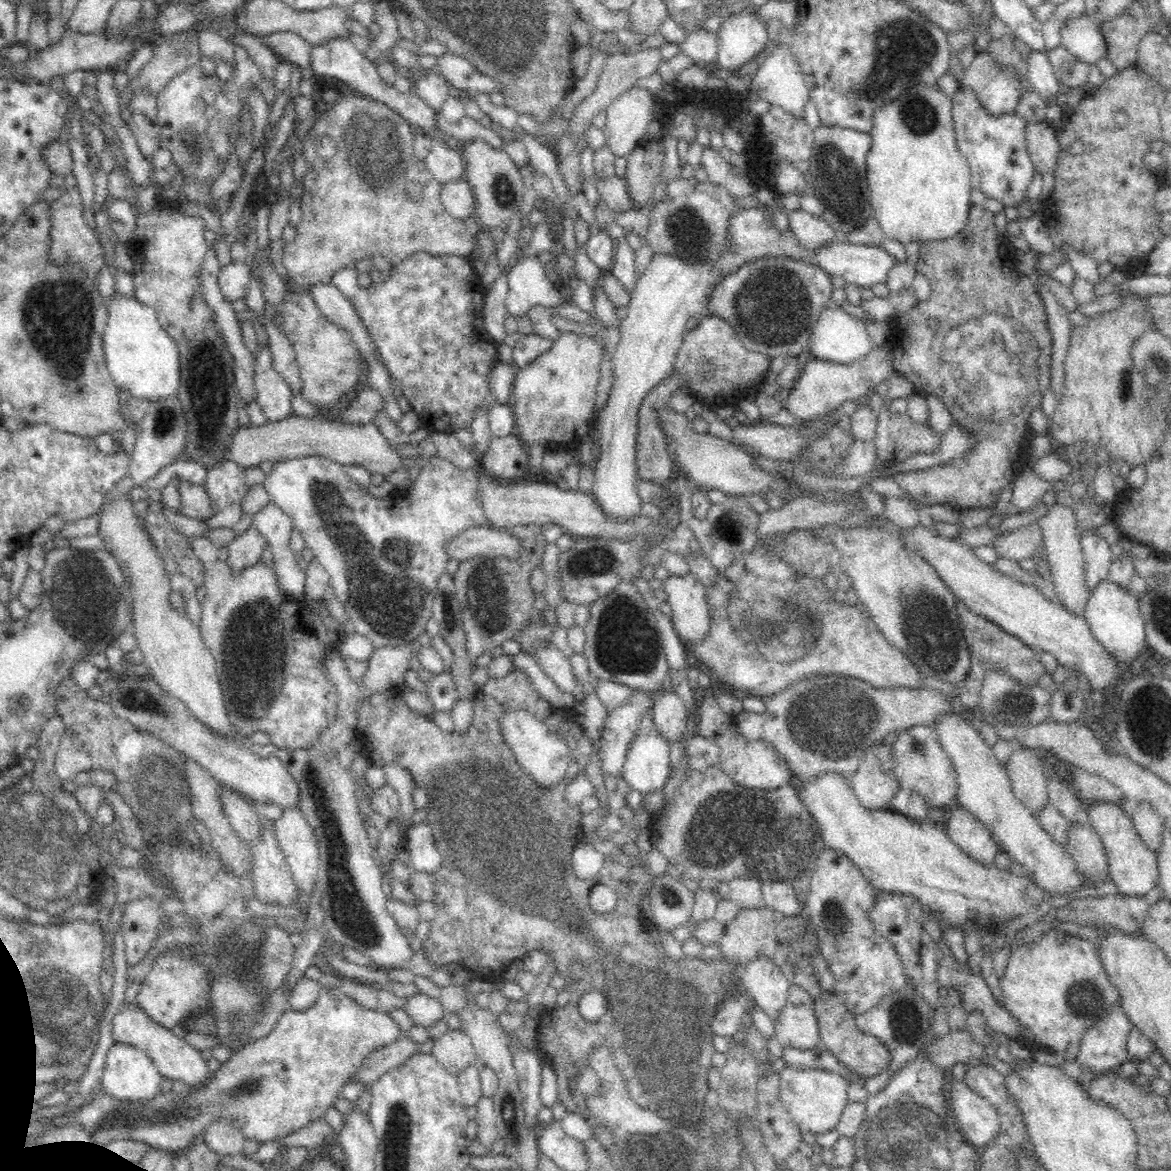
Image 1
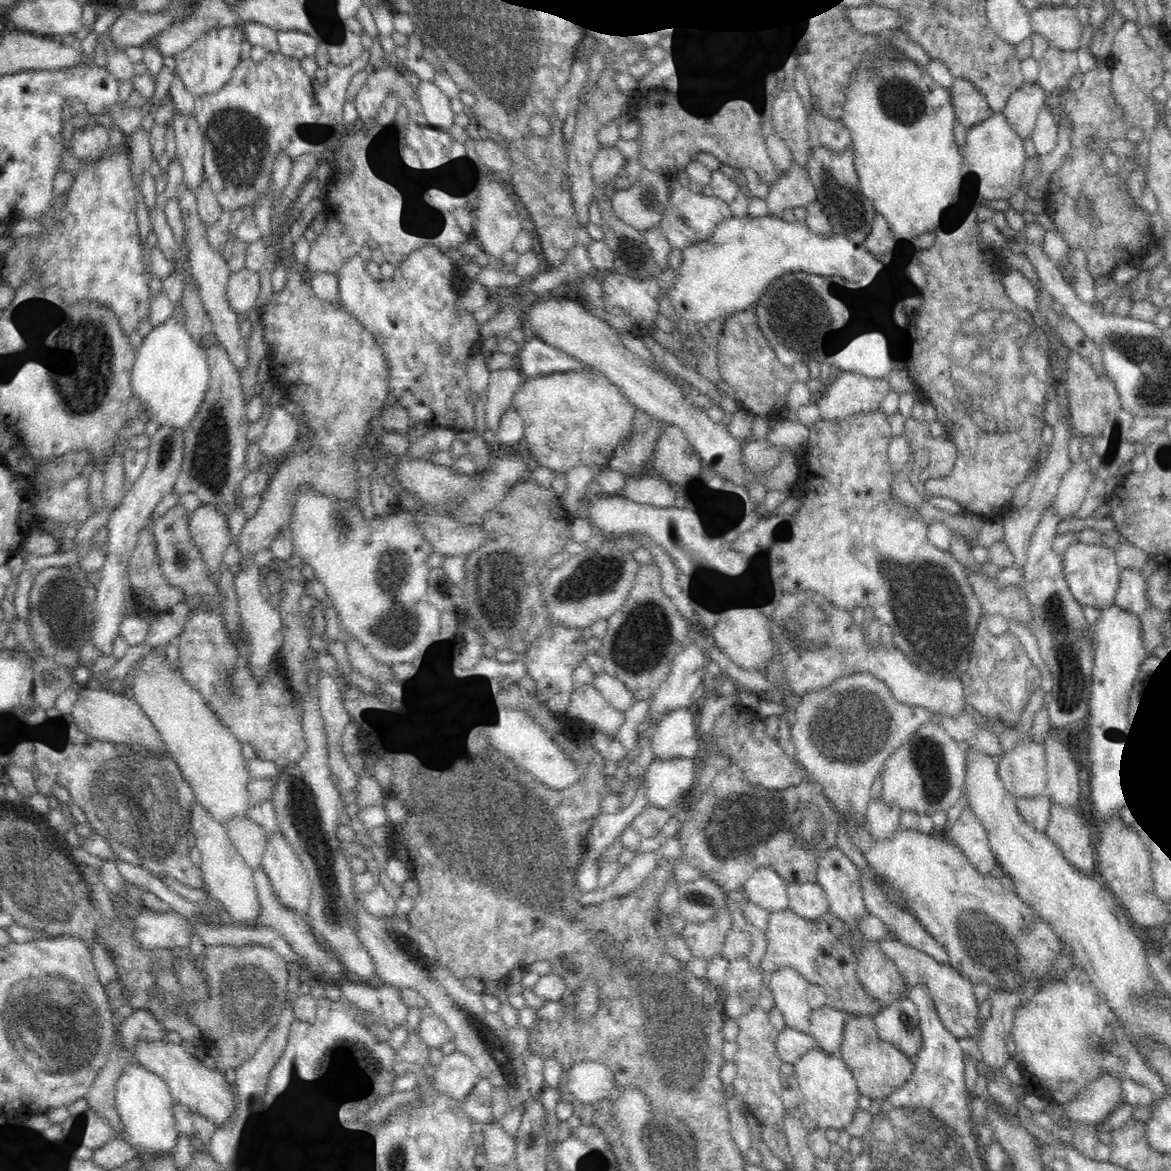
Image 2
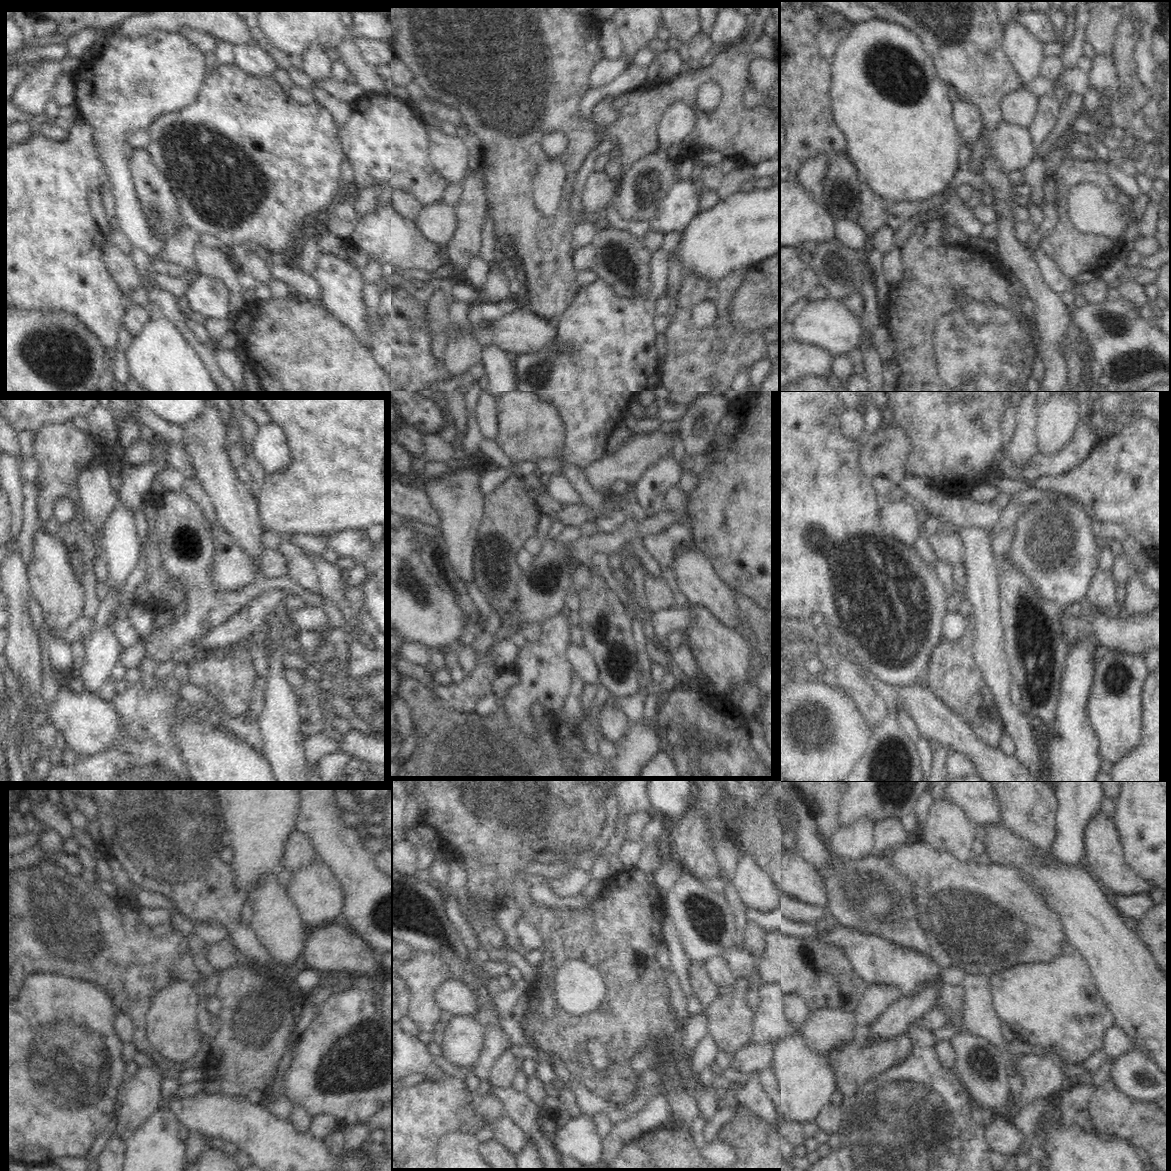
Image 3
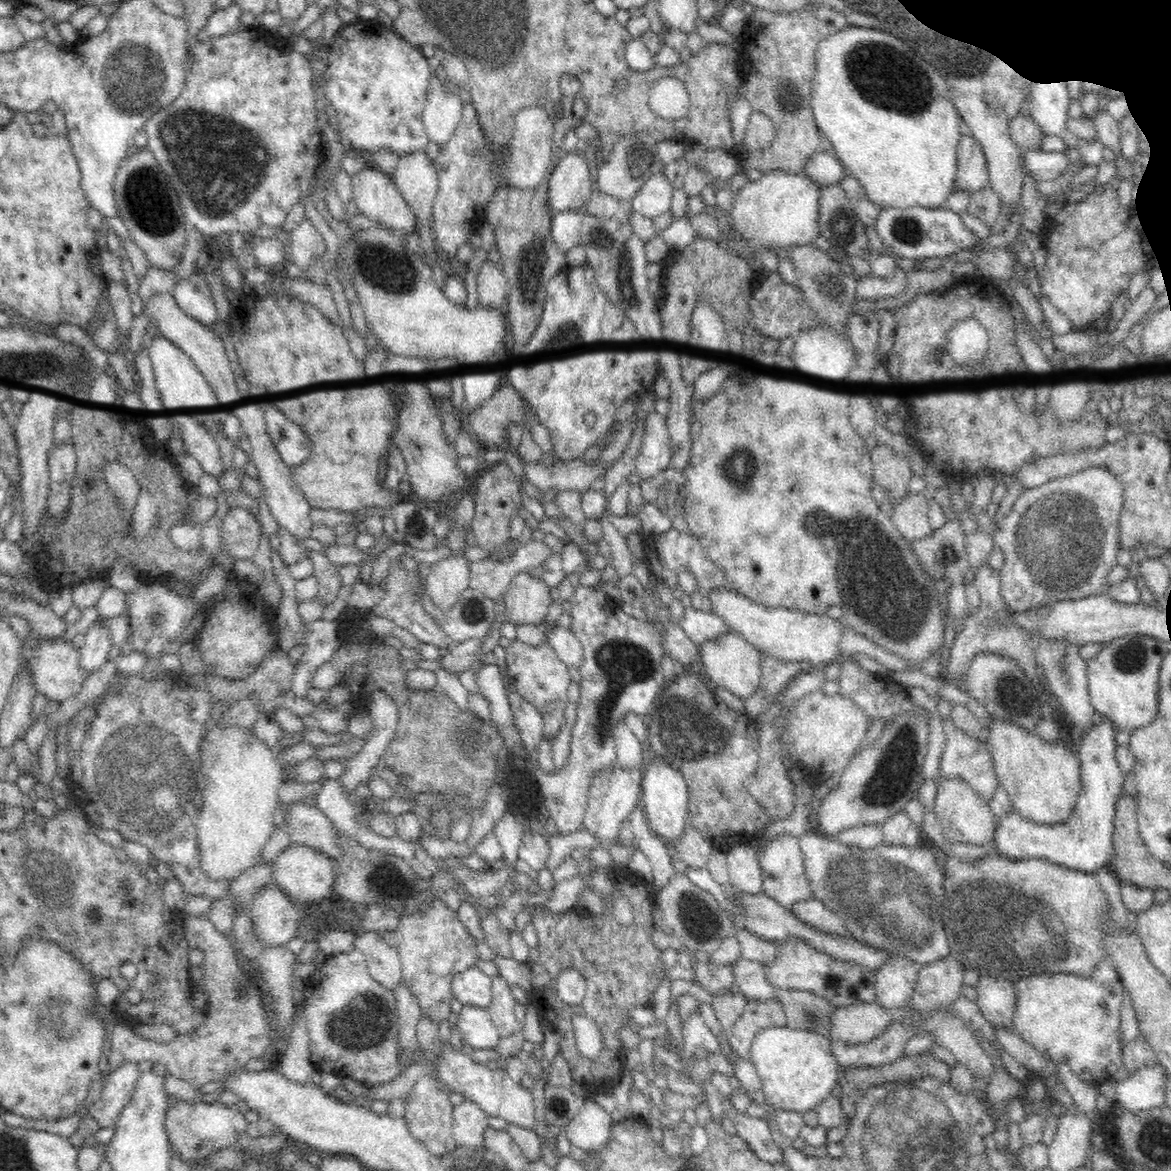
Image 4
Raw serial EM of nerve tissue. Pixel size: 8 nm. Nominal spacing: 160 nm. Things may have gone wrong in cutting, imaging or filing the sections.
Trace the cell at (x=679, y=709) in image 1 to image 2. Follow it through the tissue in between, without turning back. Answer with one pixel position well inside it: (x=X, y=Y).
(x=677, y=739)

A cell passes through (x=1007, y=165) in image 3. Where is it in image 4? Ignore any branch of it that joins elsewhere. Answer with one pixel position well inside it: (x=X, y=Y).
(x=1041, y=167)

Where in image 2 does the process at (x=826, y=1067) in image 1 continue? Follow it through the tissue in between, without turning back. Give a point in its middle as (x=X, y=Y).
(x=791, y=1044)

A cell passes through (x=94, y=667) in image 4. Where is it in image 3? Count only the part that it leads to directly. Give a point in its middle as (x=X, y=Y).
(x=103, y=652)

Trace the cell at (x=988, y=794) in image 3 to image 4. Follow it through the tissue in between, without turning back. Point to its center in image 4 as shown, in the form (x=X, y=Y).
(x=971, y=761)

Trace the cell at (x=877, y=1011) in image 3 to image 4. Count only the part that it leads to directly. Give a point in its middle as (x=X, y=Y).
(x=894, y=984)

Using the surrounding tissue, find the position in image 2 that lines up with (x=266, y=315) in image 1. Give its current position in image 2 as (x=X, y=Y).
(x=282, y=321)

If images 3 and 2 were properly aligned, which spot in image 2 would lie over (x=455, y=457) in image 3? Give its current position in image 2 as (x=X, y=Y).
(x=462, y=456)

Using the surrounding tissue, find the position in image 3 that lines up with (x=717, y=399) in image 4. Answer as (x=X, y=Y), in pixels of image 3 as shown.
(x=718, y=408)

